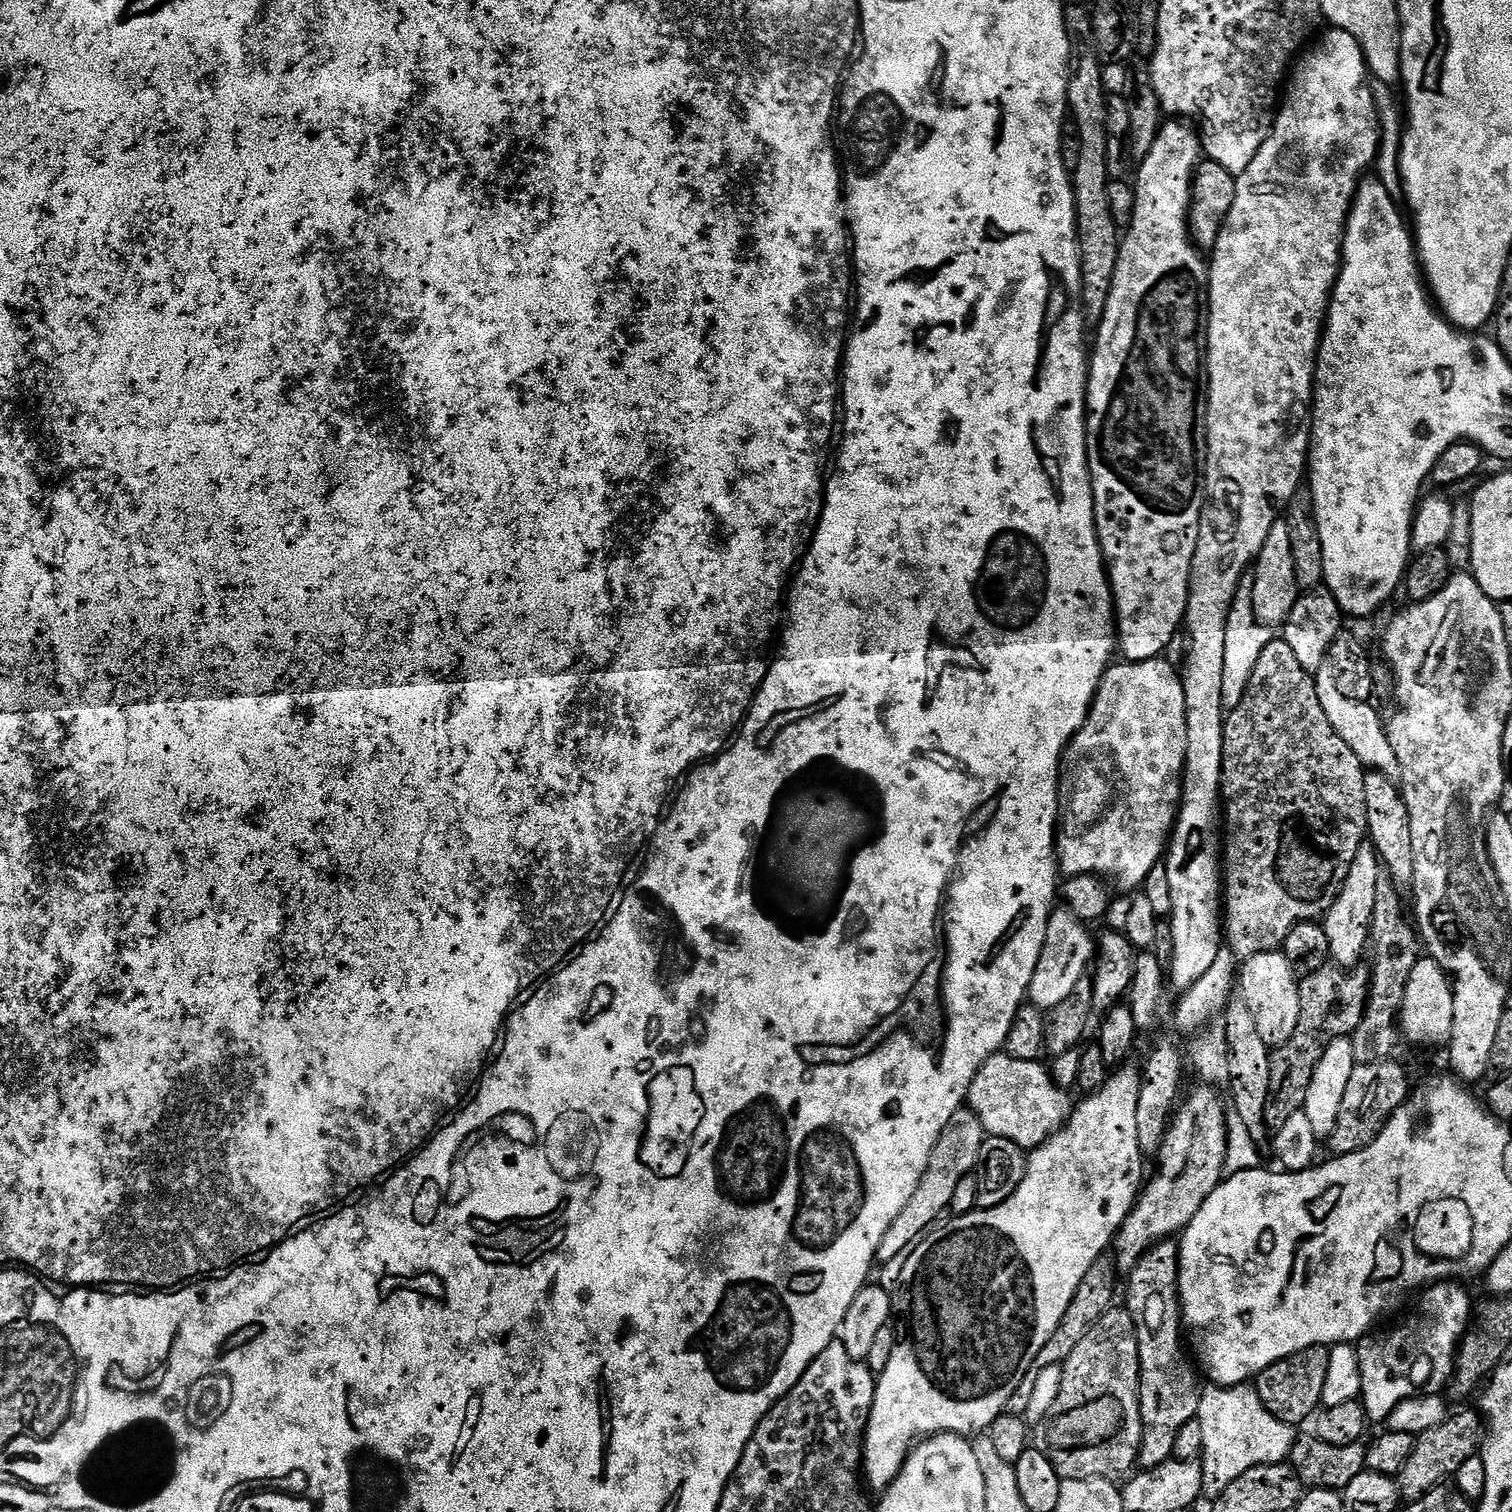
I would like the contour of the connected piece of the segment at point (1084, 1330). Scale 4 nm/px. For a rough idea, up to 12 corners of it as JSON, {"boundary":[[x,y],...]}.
{"boundary":[[1096,1260],[1082,1278],[1062,1322],[1018,1390],[1007,1415],[1023,1416],[1034,1381],[1063,1365],[1074,1346],[1113,1307],[1116,1265]]}

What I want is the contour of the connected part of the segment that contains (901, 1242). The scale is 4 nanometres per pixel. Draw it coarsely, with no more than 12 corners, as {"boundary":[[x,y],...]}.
{"boundary":[[961,1107],[946,1122],[914,1198],[878,1246],[905,1255],[951,1209],[986,1133]]}

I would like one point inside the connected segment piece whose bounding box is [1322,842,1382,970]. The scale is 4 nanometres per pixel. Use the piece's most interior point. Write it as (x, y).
(1348, 924)

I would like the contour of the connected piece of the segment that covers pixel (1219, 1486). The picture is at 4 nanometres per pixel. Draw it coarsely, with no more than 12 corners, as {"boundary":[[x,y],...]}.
{"boundary":[[1255,1387],[1200,1398],[1203,1495],[1283,1464],[1298,1438]]}

